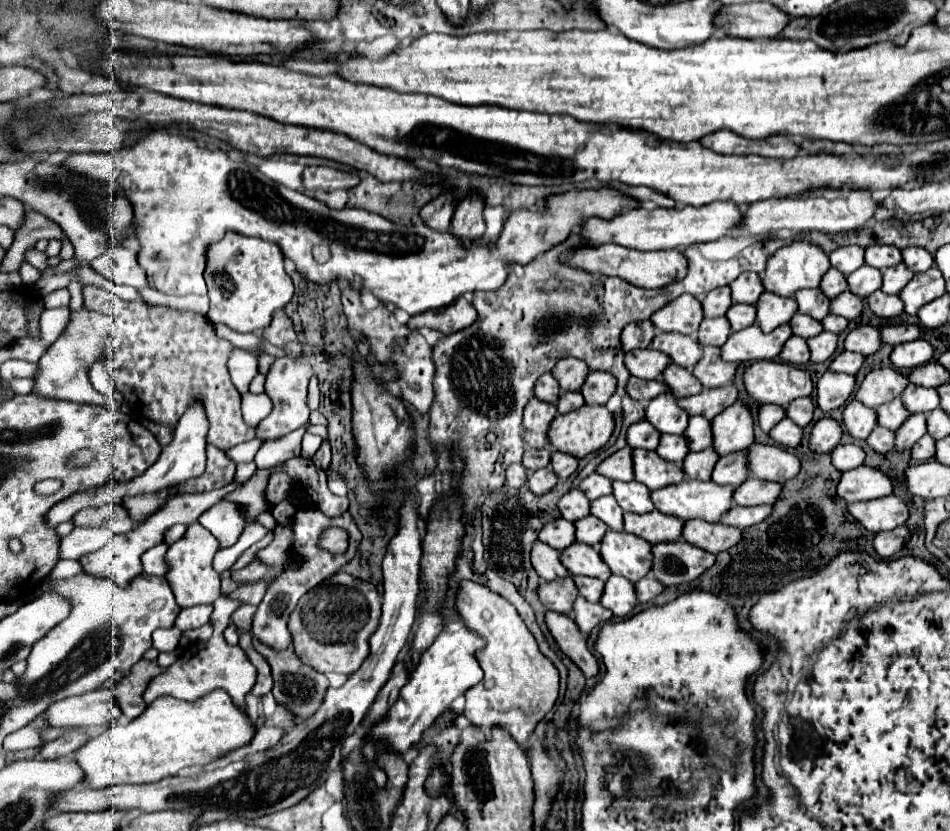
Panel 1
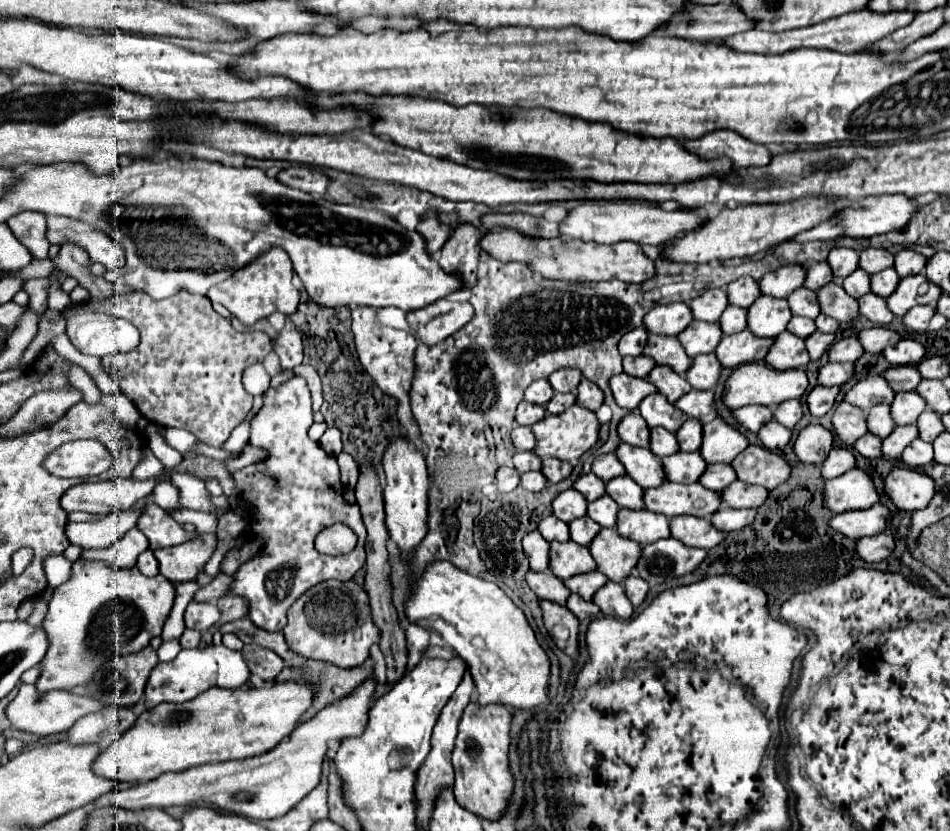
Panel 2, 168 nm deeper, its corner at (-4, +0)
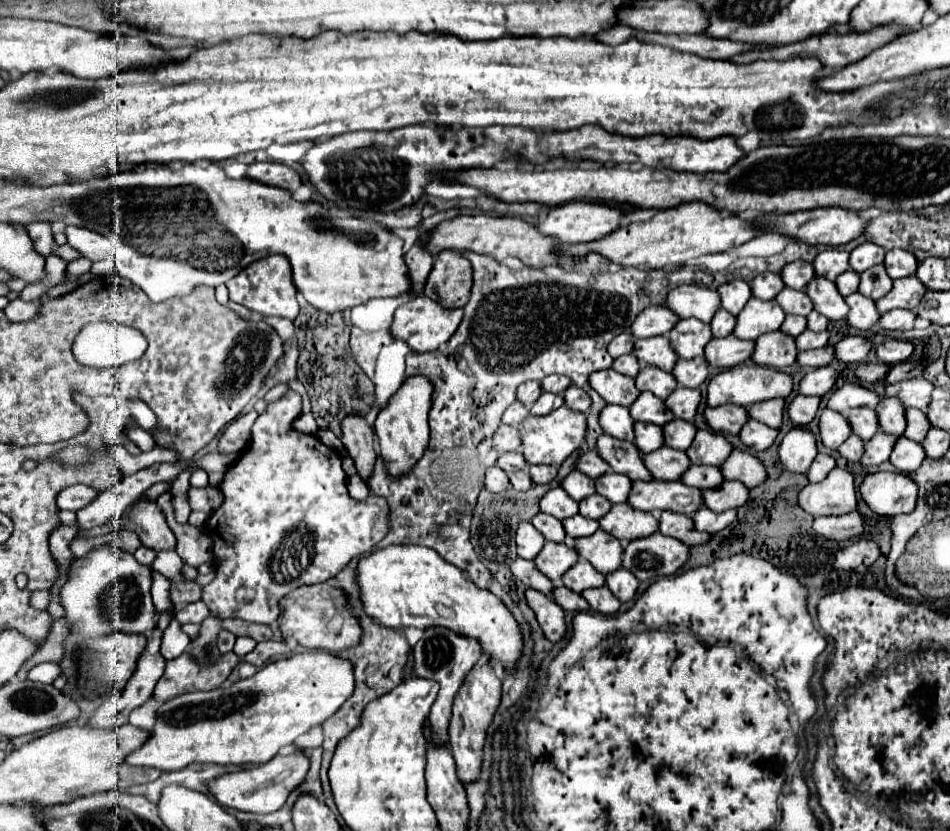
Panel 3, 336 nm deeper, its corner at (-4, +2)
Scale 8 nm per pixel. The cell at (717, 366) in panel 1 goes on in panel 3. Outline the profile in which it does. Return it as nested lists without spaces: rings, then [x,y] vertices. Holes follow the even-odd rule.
[[[698,356],[698,358],[692,358],[692,360],[678,360],[672,374],[680,382],[680,386],[698,388],[708,378],[706,358]]]

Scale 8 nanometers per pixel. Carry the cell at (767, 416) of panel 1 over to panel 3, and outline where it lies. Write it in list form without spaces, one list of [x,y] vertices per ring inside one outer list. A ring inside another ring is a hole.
[[[722,404],[716,408],[706,406],[704,420],[712,432],[736,436],[740,432],[742,424],[748,420],[748,414],[746,414],[746,408],[736,406],[736,404]]]

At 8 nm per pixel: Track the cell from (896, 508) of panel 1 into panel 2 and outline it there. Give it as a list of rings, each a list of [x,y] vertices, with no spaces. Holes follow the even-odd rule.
[[[874,504],[872,508],[866,510],[850,510],[836,514],[830,520],[830,526],[848,538],[864,538],[888,530],[890,520],[892,512],[882,504]]]

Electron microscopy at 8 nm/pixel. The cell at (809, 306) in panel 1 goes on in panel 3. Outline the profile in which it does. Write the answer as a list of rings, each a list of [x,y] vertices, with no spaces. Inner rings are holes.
[[[784,288],[784,290],[778,292],[778,296],[774,298],[774,302],[778,302],[786,314],[808,316],[812,312],[812,302],[804,294],[804,290],[798,292],[798,290],[792,290],[792,288]]]

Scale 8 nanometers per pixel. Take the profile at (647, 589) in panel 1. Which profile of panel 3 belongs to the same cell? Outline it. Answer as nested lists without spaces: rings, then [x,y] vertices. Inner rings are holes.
[[[616,570],[604,576],[606,578],[606,586],[610,588],[610,592],[620,600],[620,602],[628,602],[634,598],[636,588],[638,588],[638,580],[634,578],[634,574],[630,574],[628,570]]]

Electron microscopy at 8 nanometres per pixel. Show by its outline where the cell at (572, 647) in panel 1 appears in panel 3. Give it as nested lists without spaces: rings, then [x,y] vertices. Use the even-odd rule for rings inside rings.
[[[526,588],[526,602],[534,610],[536,620],[540,628],[544,630],[544,636],[552,642],[558,642],[564,638],[566,624],[564,624],[564,610],[550,598],[544,596],[542,592],[534,588]]]

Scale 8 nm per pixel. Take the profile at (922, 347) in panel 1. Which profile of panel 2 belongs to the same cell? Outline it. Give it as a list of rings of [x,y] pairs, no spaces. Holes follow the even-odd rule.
[[[910,338],[900,340],[896,346],[890,346],[884,350],[884,358],[892,366],[904,366],[904,364],[918,364],[926,354],[926,348]]]

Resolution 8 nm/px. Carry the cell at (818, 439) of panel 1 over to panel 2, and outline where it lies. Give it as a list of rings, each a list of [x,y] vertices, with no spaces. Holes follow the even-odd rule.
[[[810,424],[796,438],[794,452],[800,458],[800,462],[822,466],[832,446],[834,446],[834,434],[822,424]]]

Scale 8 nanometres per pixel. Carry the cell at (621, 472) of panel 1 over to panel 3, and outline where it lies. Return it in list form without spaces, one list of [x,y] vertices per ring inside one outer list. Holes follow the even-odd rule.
[[[594,450],[588,454],[582,454],[576,462],[576,468],[590,478],[598,478],[610,470],[610,466],[606,466],[606,462],[602,462],[602,458],[598,458],[598,452],[594,452]]]

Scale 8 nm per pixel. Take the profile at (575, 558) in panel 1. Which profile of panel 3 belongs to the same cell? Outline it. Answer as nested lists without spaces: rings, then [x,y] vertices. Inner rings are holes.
[[[546,542],[544,548],[540,550],[540,554],[534,558],[536,568],[548,576],[552,582],[560,582],[562,574],[574,566],[574,562],[578,560],[578,554],[574,552],[572,546],[568,544],[554,544],[554,542]]]

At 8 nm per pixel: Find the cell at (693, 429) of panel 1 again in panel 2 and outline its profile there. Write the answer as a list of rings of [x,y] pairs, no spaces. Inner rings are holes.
[[[686,420],[682,428],[676,432],[680,450],[684,452],[696,452],[698,444],[702,444],[702,424],[698,420]]]

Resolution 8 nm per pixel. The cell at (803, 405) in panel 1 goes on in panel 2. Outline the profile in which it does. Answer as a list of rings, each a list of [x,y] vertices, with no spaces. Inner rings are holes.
[[[786,400],[782,404],[776,406],[774,410],[774,420],[778,420],[780,424],[794,428],[802,418],[802,402],[800,400]]]

